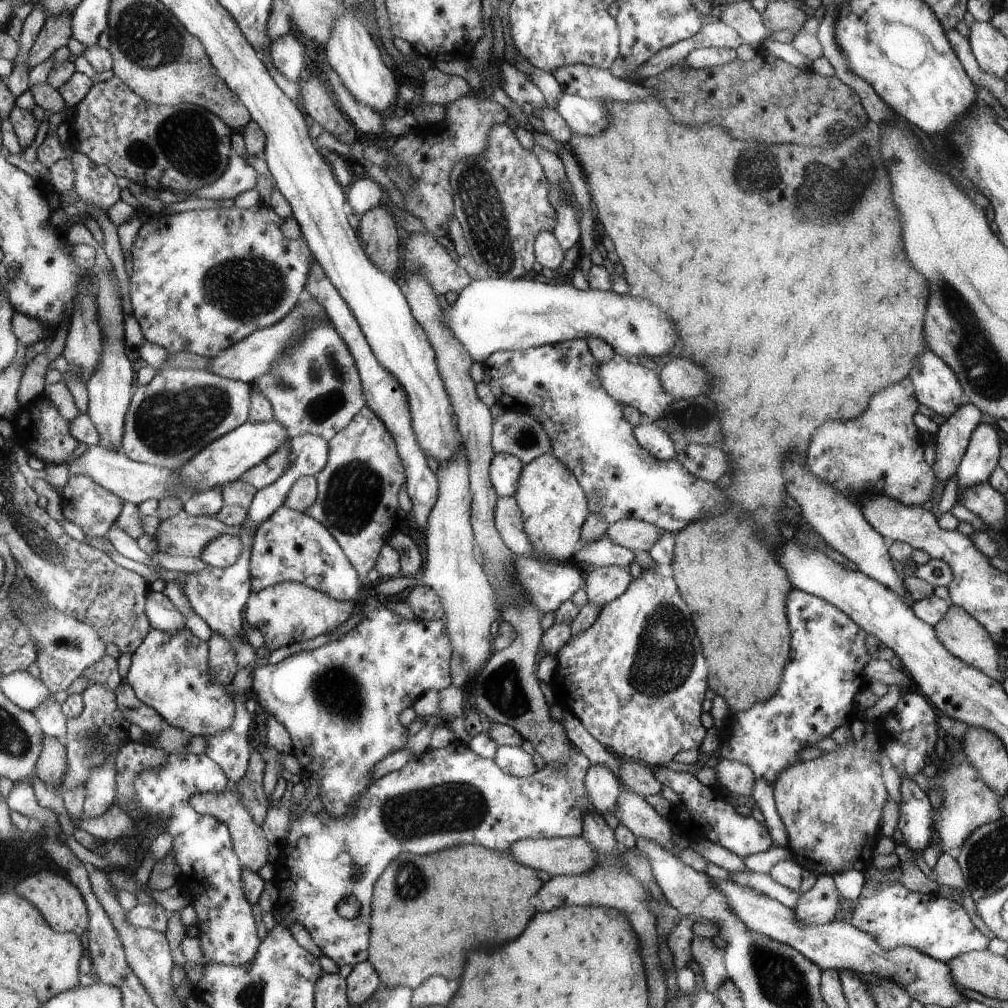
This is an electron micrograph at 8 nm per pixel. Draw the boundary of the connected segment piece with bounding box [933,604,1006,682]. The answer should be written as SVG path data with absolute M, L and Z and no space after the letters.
M951 604L948 612L944 614L944 618L933 627L937 637L956 658L981 670L986 676L993 678L996 682L1004 682L1006 676L1000 672L1000 664L998 664L1001 656L1000 652L998 652L998 645L990 638L984 627L963 608Z

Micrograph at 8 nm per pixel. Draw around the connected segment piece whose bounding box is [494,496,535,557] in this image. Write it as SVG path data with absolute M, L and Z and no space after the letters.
M513 496L498 497L494 506L494 524L506 546L518 556L535 556L534 544L524 532L521 510Z

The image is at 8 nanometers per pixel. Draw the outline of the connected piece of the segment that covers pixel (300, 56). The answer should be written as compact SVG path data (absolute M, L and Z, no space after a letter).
M288 32L280 38L276 38L269 53L274 66L288 80L296 83L300 81L300 74L304 70L306 58L304 58L304 45L294 34Z

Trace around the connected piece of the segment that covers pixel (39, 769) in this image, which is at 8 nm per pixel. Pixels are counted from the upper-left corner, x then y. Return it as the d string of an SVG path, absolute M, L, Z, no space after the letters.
M44 736L42 752L38 756L34 775L52 789L62 782L62 774L66 772L67 754L65 744L54 736Z

